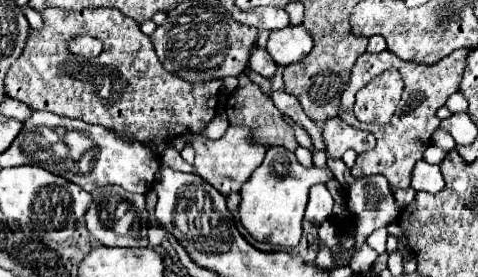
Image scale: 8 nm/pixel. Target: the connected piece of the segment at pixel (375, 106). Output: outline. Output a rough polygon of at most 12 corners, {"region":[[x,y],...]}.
{"region":[[380,73],[358,92],[356,118],[388,123],[404,85]]}

